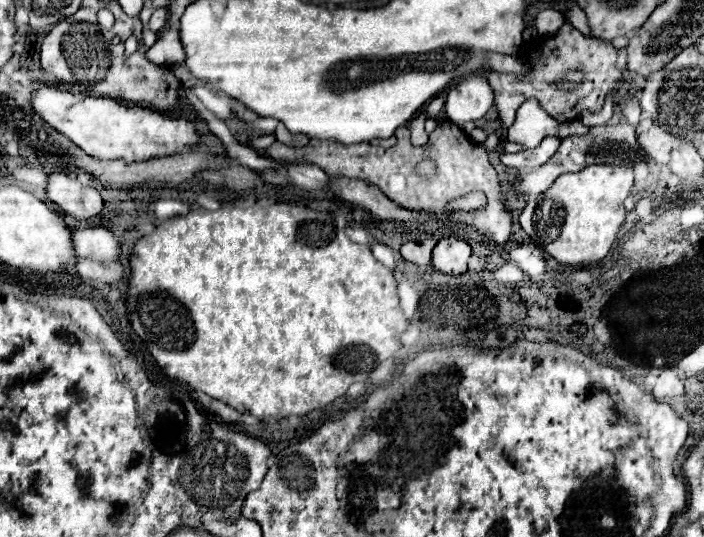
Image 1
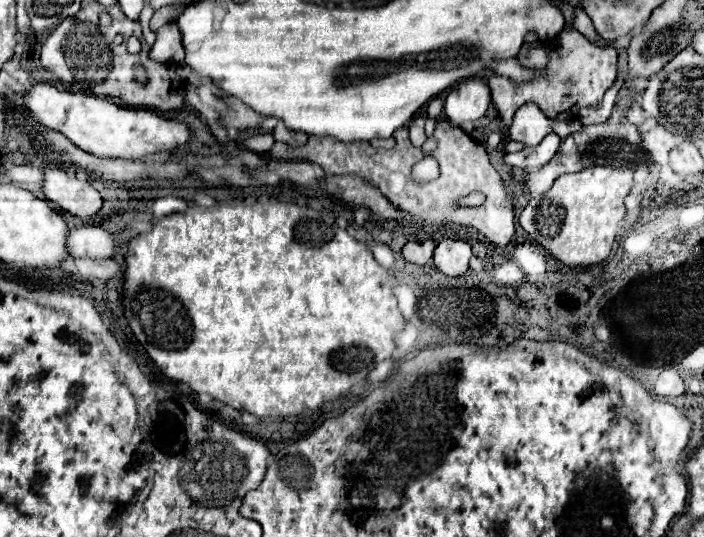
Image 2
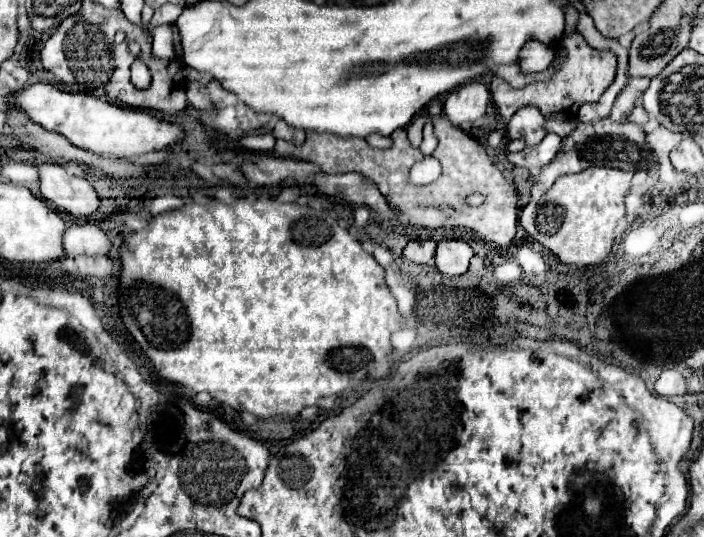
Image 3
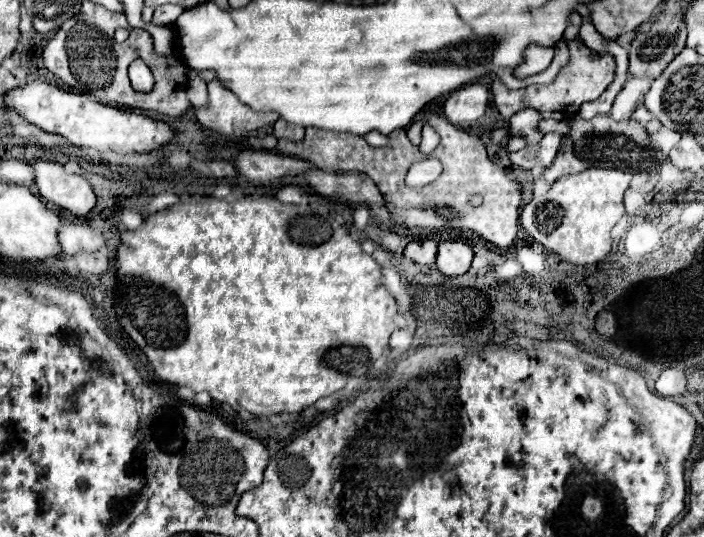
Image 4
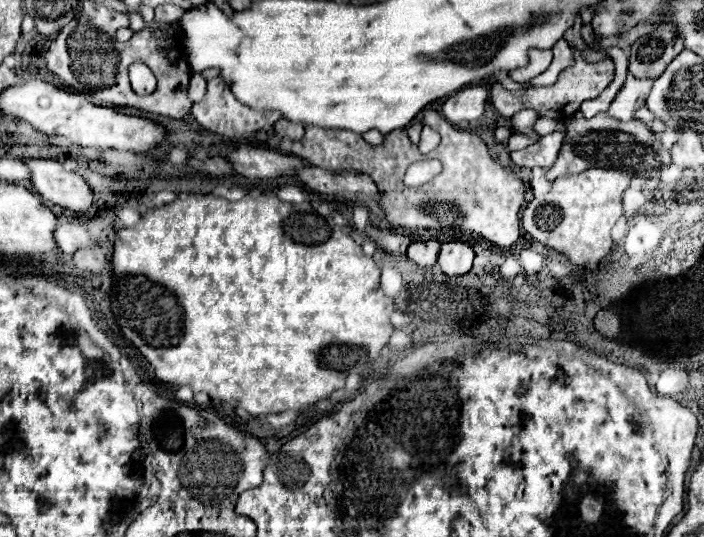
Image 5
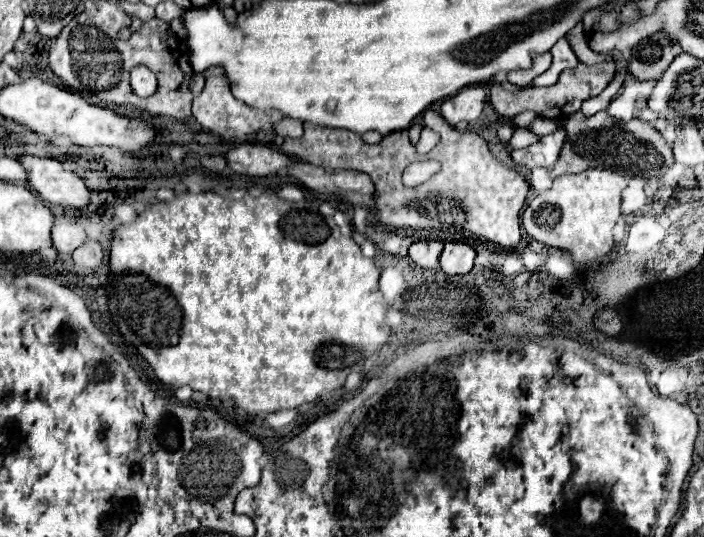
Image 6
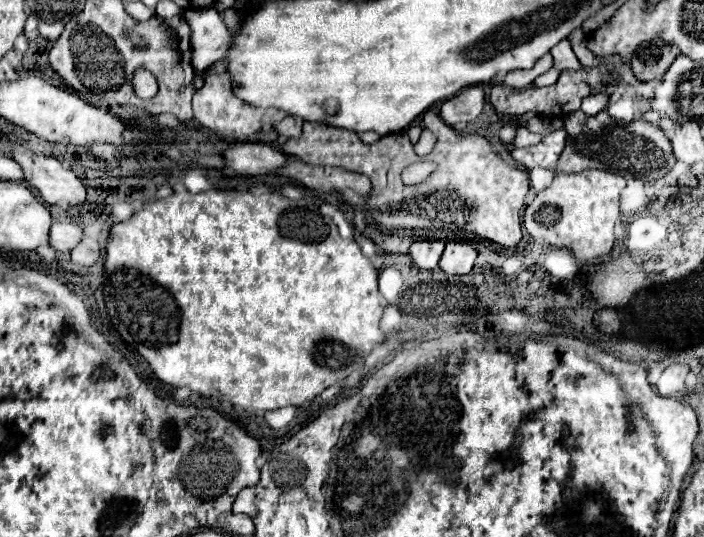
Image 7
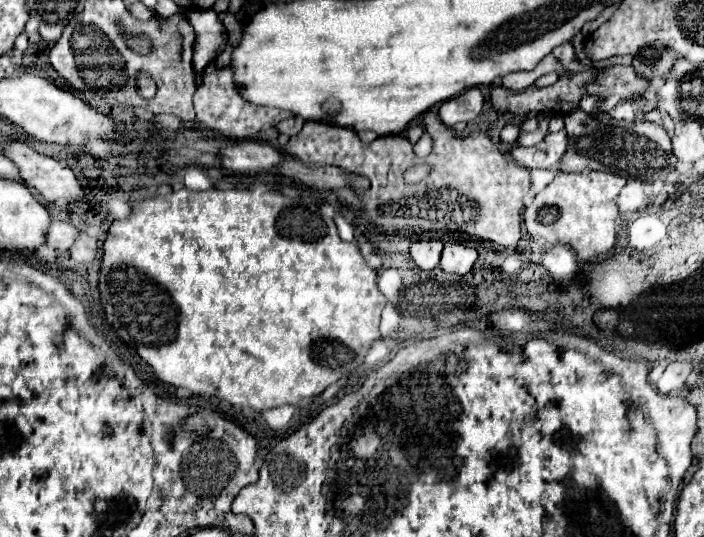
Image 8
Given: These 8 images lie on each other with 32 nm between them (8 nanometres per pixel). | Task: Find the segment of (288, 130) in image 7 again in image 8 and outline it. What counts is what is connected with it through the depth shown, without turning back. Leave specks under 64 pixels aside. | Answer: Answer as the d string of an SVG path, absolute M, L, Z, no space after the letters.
M286 118L286 120L282 120L282 122L276 124L278 132L286 134L286 136L296 136L302 130L302 126L304 126L302 118Z

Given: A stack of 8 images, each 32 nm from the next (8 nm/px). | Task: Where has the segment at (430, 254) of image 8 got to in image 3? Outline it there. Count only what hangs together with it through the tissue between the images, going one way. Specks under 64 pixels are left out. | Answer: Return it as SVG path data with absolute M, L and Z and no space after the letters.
M428 240L428 242L408 242L404 246L404 258L408 258L410 262L416 262L416 264L432 264L434 260L434 252L436 252L436 242Z

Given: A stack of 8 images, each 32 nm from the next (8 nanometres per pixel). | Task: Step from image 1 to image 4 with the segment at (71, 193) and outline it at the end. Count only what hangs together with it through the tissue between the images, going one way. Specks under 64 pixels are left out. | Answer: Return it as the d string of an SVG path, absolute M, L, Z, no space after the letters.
M34 162L36 186L46 202L52 202L76 216L86 216L96 208L96 194L86 178L66 174L62 164Z

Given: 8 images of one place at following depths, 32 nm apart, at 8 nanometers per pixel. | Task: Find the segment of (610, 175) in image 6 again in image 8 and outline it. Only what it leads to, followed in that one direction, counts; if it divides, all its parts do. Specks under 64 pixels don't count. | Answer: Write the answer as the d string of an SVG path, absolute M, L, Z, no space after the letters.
M586 170L582 174L560 172L550 186L546 186L524 212L524 226L536 240L548 244L570 246L580 260L592 260L612 250L616 240L616 198L626 180L614 174L598 174L598 170Z

